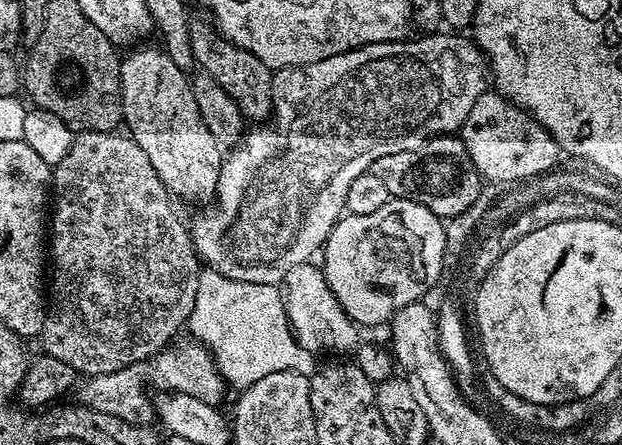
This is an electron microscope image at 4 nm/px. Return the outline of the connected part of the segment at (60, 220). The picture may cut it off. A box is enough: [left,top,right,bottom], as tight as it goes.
[42,132,201,377]

